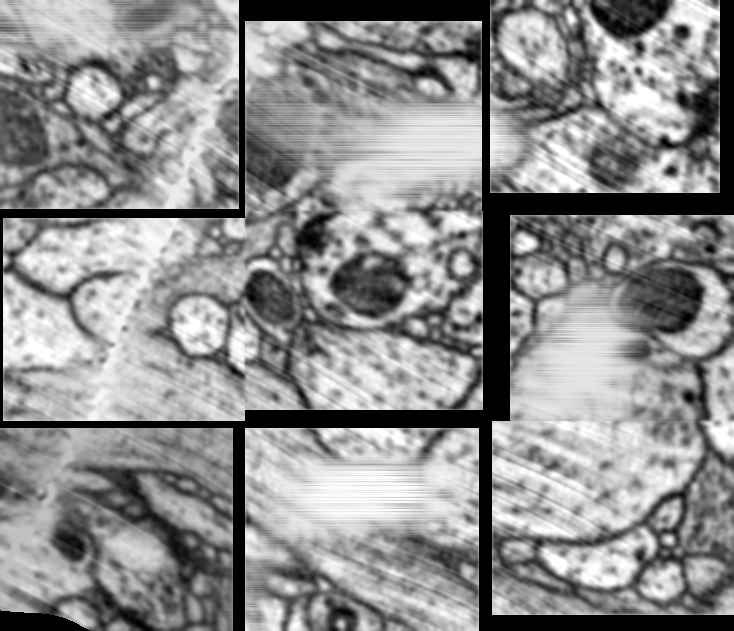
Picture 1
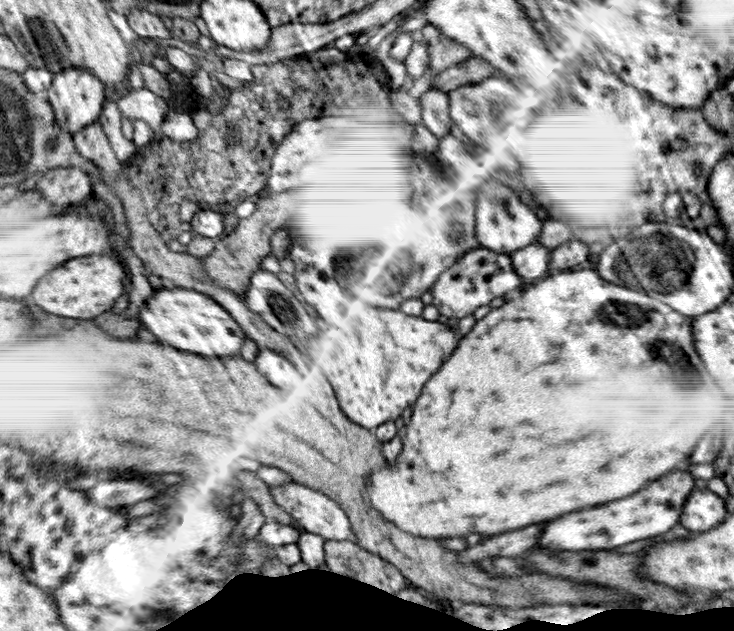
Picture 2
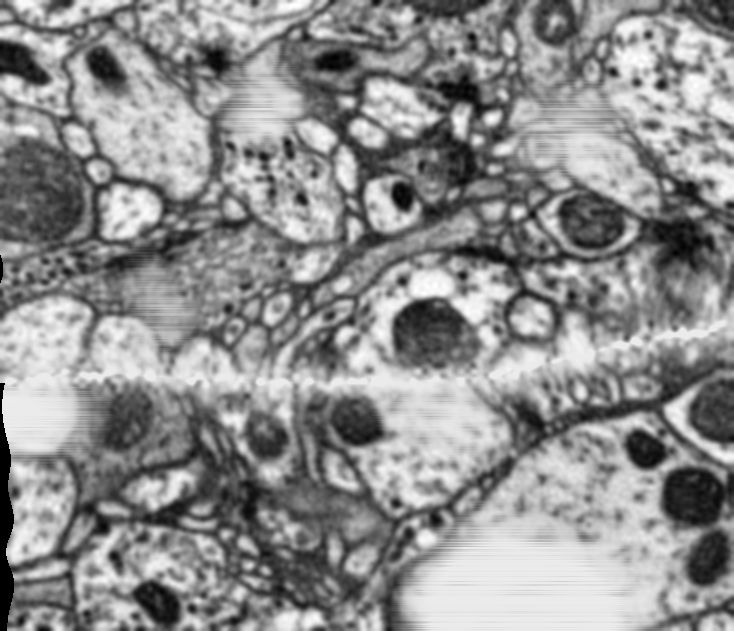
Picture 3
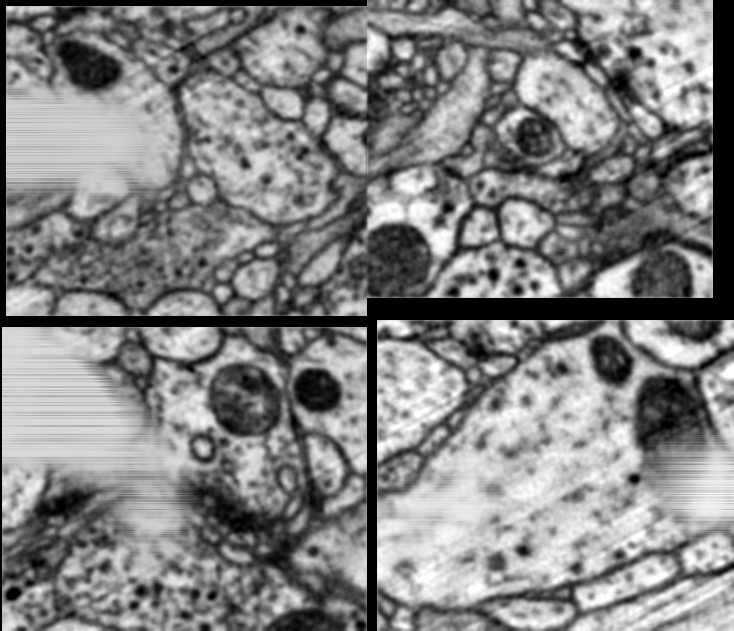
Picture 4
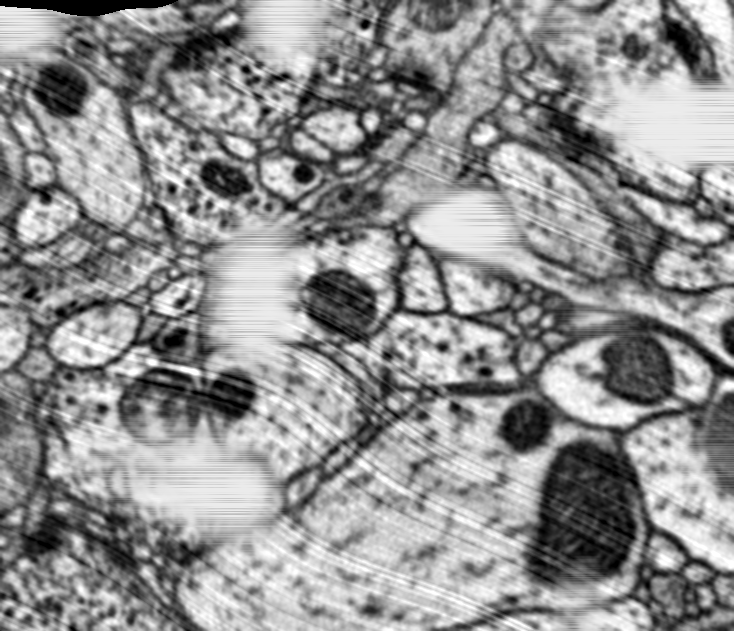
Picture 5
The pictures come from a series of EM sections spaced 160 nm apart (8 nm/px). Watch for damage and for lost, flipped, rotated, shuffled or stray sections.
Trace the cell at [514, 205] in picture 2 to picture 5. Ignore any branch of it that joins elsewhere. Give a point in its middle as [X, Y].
[424, 293]

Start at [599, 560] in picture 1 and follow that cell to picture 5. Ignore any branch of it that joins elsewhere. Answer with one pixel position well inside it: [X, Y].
[527, 630]

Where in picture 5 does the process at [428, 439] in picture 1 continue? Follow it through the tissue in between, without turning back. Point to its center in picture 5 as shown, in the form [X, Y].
[300, 400]

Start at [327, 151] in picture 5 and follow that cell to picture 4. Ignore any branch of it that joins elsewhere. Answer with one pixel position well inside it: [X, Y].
[352, 98]

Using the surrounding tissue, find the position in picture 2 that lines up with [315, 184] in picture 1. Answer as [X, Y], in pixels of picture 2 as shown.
[278, 158]

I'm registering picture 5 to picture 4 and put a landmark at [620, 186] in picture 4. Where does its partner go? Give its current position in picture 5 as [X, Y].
[585, 267]

